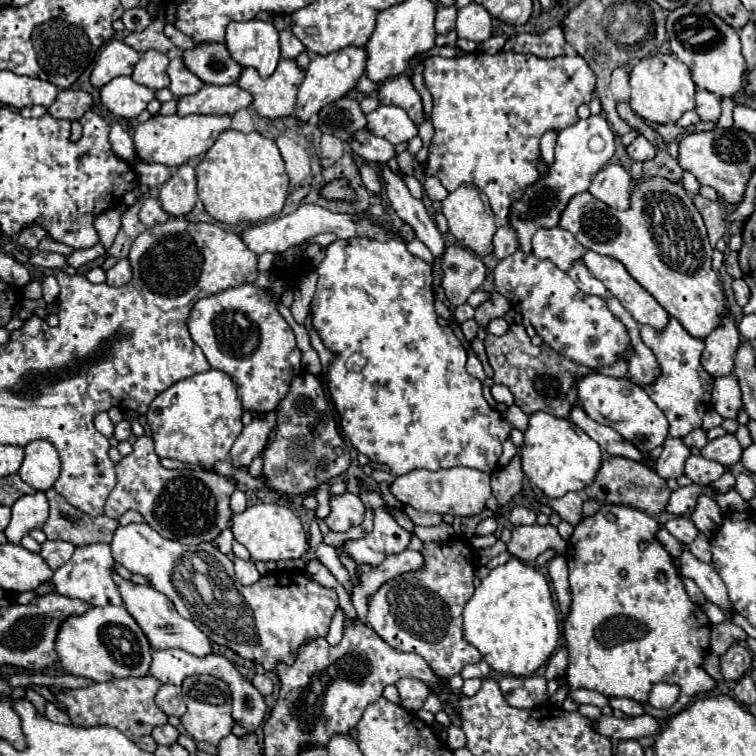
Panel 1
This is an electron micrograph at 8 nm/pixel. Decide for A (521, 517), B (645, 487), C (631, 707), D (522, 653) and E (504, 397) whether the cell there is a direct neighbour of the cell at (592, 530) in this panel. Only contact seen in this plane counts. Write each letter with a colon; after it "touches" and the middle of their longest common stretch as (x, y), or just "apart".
A: apart
B: touches (630, 507)
C: touches (630, 699)
D: touches (560, 631)
E: apart

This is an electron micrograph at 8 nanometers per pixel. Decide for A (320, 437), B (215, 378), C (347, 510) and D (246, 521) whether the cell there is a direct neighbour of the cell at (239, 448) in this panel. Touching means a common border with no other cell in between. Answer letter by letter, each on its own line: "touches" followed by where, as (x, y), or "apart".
A: touches (277, 422)
B: touches (234, 441)
C: apart
D: apart

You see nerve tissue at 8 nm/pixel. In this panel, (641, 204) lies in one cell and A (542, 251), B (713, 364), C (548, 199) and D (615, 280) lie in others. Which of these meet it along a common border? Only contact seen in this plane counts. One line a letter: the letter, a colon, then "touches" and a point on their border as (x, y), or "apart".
A: touches (573, 235)
B: touches (717, 327)
C: touches (564, 208)
D: touches (632, 277)

